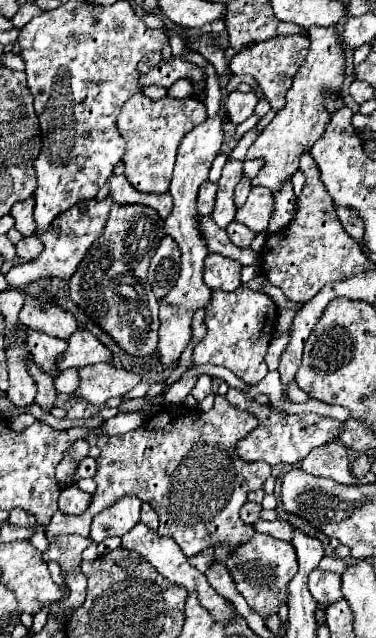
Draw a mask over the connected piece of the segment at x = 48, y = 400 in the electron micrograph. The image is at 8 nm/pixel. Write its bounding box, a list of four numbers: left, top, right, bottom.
[27,356,57,412]

